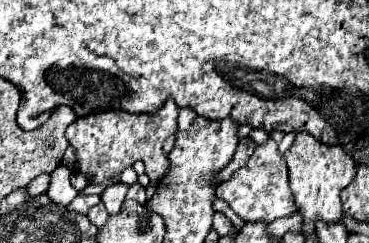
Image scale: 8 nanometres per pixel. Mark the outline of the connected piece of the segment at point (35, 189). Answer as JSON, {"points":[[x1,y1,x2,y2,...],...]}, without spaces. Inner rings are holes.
{"points":[[39,175,31,181,31,185,27,185,27,195,37,197,47,191,47,185,49,185,49,175]]}

